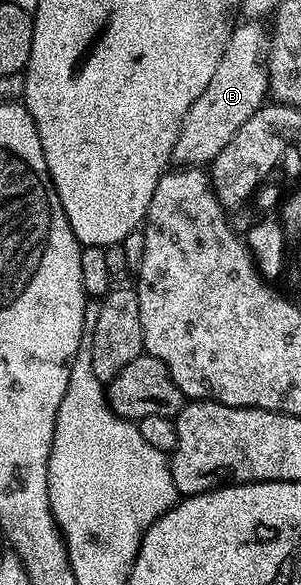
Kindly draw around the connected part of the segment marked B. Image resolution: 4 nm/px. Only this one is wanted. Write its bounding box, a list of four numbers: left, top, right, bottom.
[172,20,269,167]

